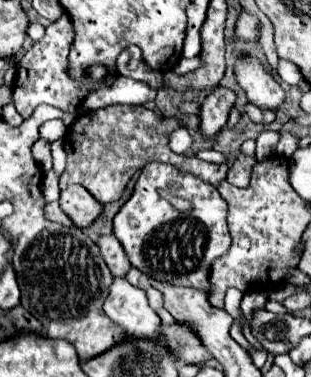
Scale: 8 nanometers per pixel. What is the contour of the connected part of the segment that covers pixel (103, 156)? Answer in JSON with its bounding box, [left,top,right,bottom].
[61,106,227,204]

